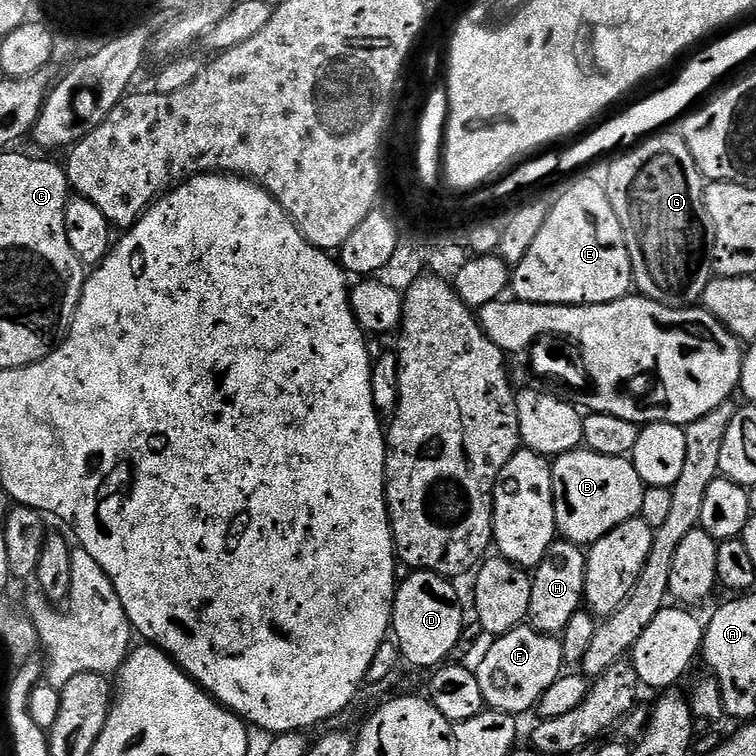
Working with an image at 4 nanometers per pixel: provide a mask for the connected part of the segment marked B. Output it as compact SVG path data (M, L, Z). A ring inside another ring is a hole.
M579 447L551 461L554 514L559 535L572 544L591 546L622 522L635 520L642 510L645 485L631 459L607 456Z

